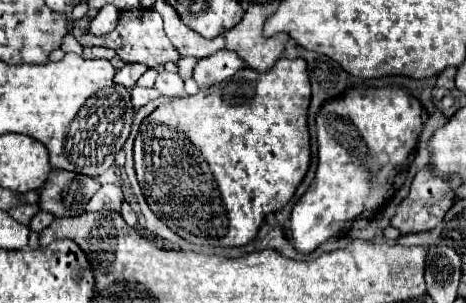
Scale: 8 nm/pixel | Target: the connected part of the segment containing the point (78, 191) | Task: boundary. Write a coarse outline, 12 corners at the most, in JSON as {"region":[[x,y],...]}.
{"region":[[53,170],[39,208],[57,218],[85,212],[99,190],[89,176]]}

